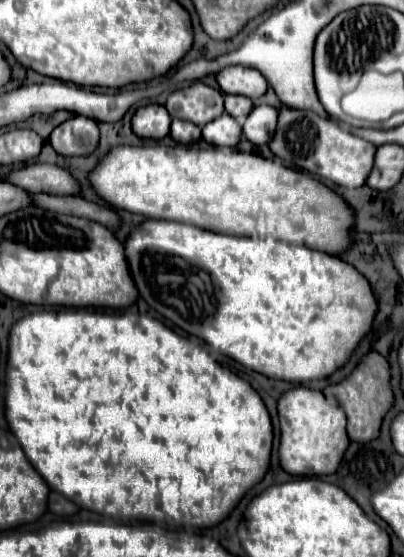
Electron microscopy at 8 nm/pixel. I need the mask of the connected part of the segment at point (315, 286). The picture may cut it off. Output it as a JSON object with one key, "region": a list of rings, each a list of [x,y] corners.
{"region":[[[144,220],[138,226],[134,226],[132,232],[128,234],[128,238],[124,240],[124,254],[126,254],[126,262],[128,262],[128,270],[130,270],[130,276],[134,280],[134,286],[140,292],[142,300],[150,308],[154,308],[158,314],[162,314],[164,318],[174,322],[184,332],[188,332],[188,334],[192,334],[196,338],[202,338],[208,346],[212,346],[214,350],[220,350],[224,356],[240,362],[242,366],[250,368],[250,370],[256,370],[256,372],[260,372],[264,376],[278,378],[278,380],[306,382],[306,380],[316,380],[316,378],[330,376],[334,370],[338,370],[346,362],[348,354],[358,344],[358,340],[364,336],[364,332],[370,330],[370,324],[372,324],[372,318],[374,318],[374,312],[376,312],[376,300],[372,296],[370,284],[356,268],[352,268],[350,264],[346,264],[338,256],[330,256],[326,252],[310,250],[310,248],[298,246],[298,244],[278,242],[274,238],[226,236],[226,234],[216,234],[216,232],[210,232],[210,230],[202,230],[198,226],[182,224],[182,222]]]}

